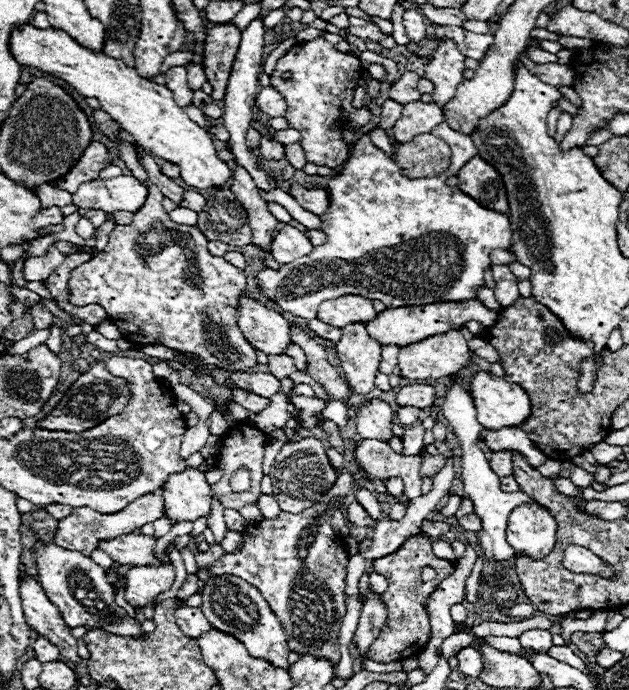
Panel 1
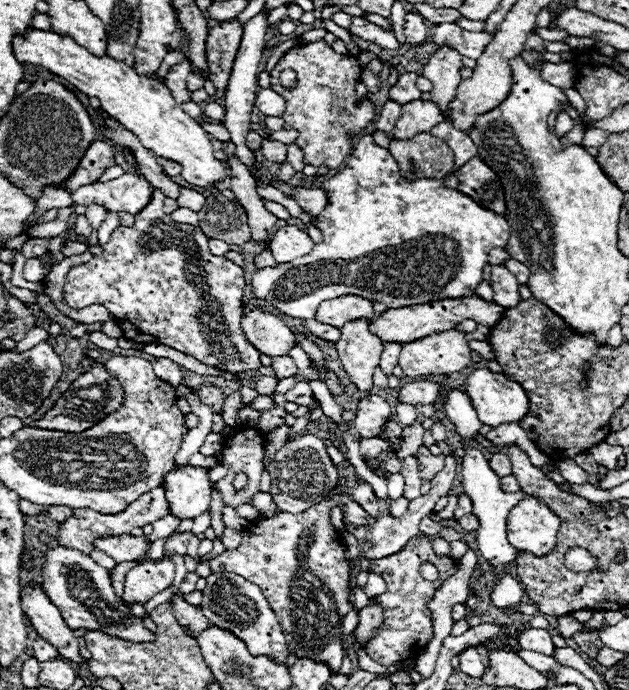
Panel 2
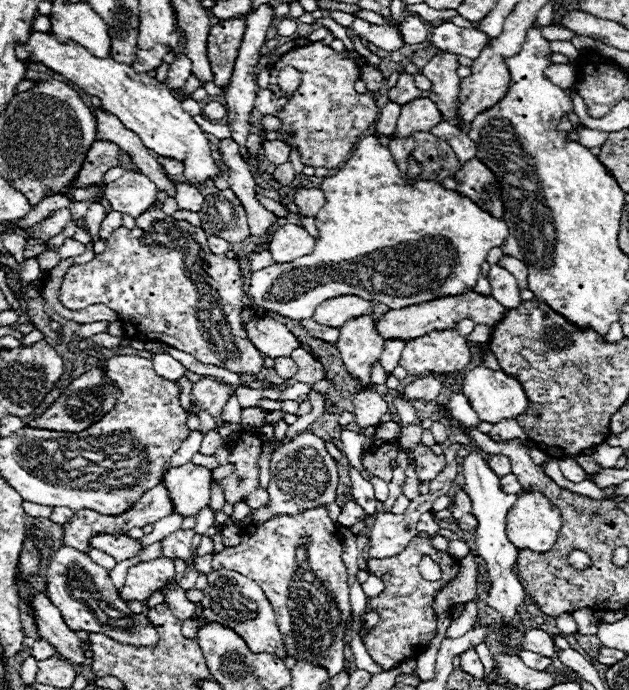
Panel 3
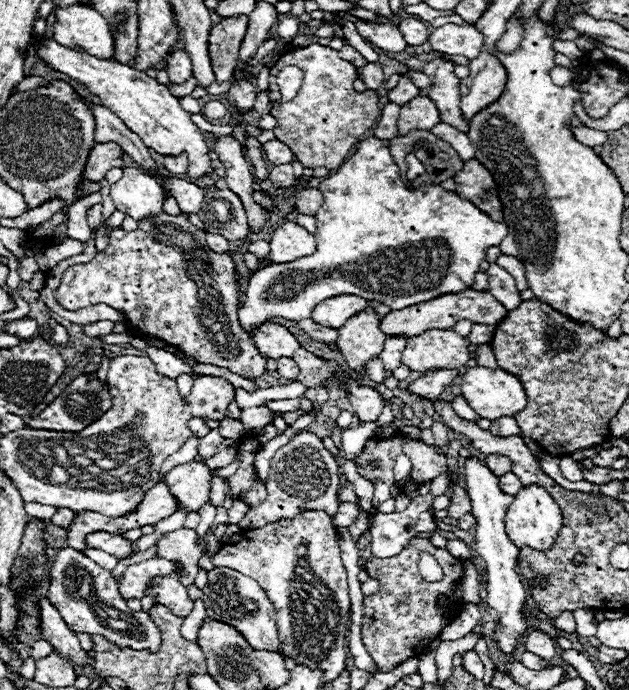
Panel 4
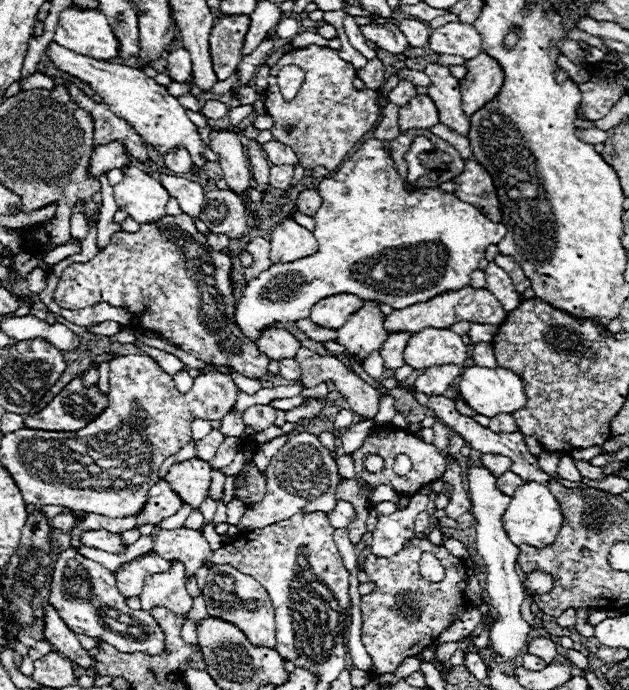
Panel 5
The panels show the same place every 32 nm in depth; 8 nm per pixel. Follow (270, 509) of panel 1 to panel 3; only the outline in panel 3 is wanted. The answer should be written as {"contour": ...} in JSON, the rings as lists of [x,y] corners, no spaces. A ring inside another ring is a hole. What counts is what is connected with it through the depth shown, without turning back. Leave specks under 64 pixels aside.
{"contour":[[[264,488],[254,490],[254,492],[252,492],[252,494],[248,494],[248,498],[246,498],[246,504],[248,504],[250,508],[264,506],[264,502],[268,502],[268,492],[266,492]]]}

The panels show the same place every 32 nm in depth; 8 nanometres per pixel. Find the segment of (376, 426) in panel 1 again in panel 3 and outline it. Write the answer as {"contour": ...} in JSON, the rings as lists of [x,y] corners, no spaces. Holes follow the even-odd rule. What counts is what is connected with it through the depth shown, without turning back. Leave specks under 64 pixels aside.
{"contour":[[[358,388],[354,394],[354,416],[356,416],[356,424],[360,428],[366,426],[376,426],[380,422],[380,416],[388,410],[388,404],[382,400],[382,396],[378,392],[372,392],[370,388]]]}

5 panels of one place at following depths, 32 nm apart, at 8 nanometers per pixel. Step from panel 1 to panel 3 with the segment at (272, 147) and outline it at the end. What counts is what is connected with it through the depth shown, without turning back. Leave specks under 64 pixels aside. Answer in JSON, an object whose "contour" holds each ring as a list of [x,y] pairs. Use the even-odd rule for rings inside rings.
{"contour":[[[280,140],[262,142],[262,150],[264,150],[266,160],[272,164],[284,164],[290,160],[290,146],[280,142]]]}

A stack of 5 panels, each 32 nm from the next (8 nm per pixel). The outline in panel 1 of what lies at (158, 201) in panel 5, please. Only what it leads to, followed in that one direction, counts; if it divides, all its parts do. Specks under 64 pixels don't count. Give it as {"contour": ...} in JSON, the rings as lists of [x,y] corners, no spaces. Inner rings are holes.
{"contour":[[[122,174],[112,180],[92,180],[82,184],[74,194],[74,204],[80,208],[100,208],[104,212],[138,212],[148,198],[148,188],[132,174]]]}

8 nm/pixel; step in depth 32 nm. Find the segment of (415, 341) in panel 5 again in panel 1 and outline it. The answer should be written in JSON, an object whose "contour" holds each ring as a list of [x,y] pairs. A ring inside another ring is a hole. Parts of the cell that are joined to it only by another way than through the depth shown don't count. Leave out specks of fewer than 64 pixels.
{"contour":[[[450,330],[446,334],[436,334],[436,336],[424,338],[422,342],[414,342],[412,346],[404,346],[398,356],[398,366],[402,370],[402,378],[432,382],[436,378],[460,372],[470,362],[470,354],[472,352],[468,348],[466,338],[458,330]]]}

